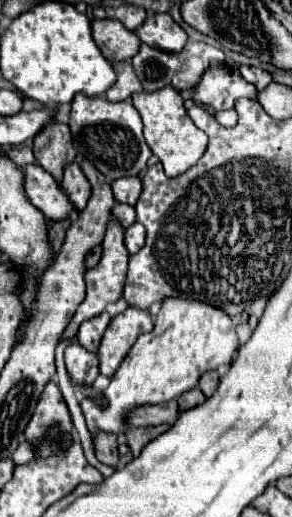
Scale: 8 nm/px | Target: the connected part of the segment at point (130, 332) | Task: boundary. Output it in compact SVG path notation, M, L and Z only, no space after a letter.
M128 306L122 314L110 320L106 334L102 338L98 358L100 358L100 374L112 376L124 356L130 352L132 344L142 332L152 330L152 316L148 310L136 310Z

